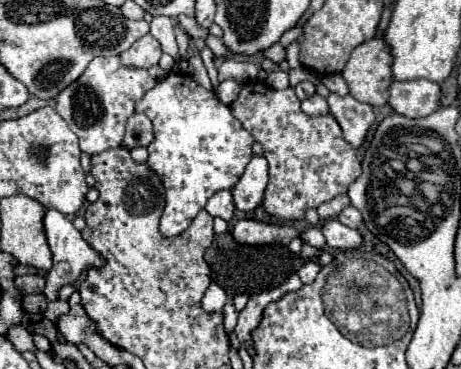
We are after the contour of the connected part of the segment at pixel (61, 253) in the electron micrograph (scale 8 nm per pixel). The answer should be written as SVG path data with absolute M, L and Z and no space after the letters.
M47 209L45 211L45 217L43 217L43 227L45 227L45 237L47 237L47 243L51 247L51 253L53 253L53 269L47 273L47 287L45 287L45 297L49 301L55 301L57 299L57 291L59 287L63 285L69 285L73 283L83 269L89 269L89 267L101 267L103 265L103 259L97 255L95 249L91 249L85 239L81 237L81 233L73 227L73 223L59 211L55 209Z

